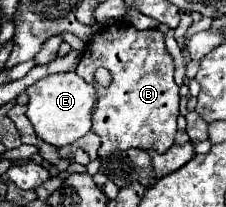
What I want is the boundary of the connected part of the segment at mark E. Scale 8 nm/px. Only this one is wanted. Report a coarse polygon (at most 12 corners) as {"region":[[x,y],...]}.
{"region":[[76,73],[26,89],[36,135],[64,147],[92,129],[96,89]]}

